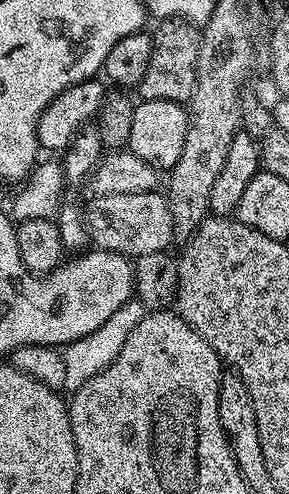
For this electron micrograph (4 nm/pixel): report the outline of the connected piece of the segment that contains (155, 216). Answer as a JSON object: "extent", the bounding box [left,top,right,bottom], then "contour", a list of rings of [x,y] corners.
{"extent":[86,191,174,257],"contour":[[[160,191],[114,193],[113,195],[102,195],[93,198],[93,200],[93,203],[87,204],[86,207],[86,222],[88,224],[88,238],[99,250],[113,251],[119,255],[135,257],[146,253],[154,253],[155,251],[168,251],[173,246],[174,236],[168,200]]]}

